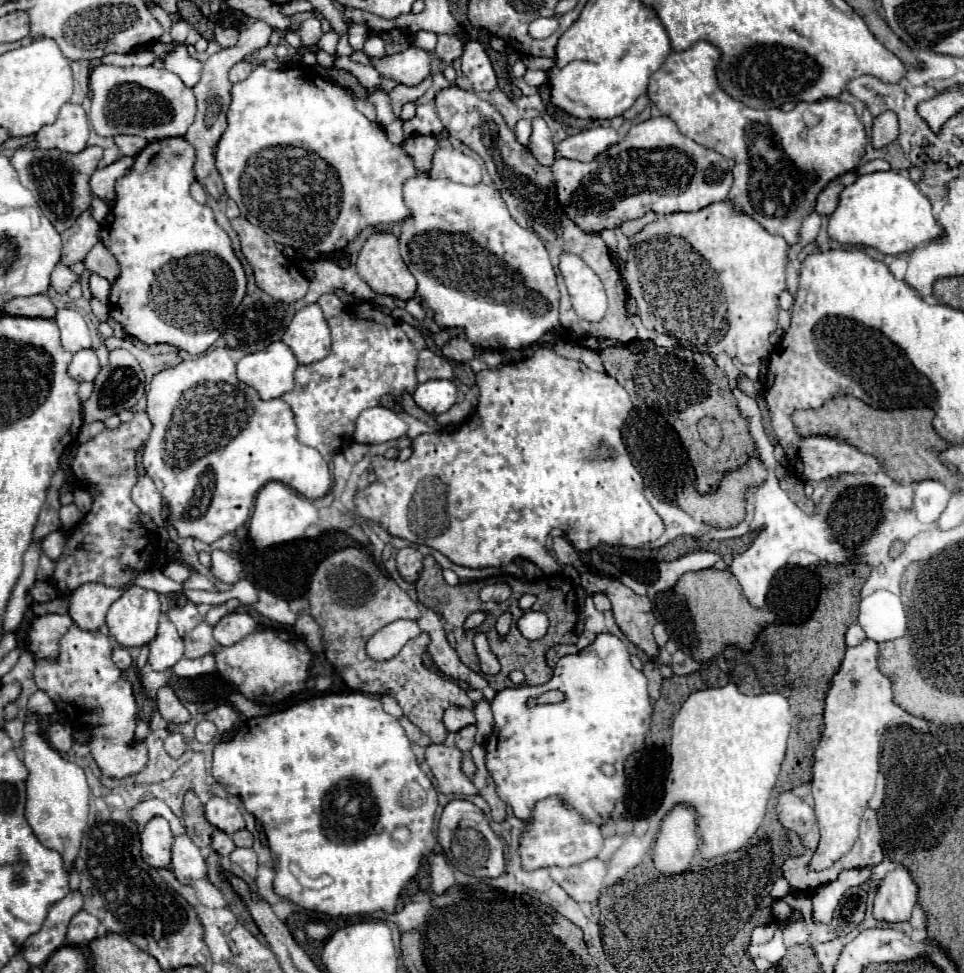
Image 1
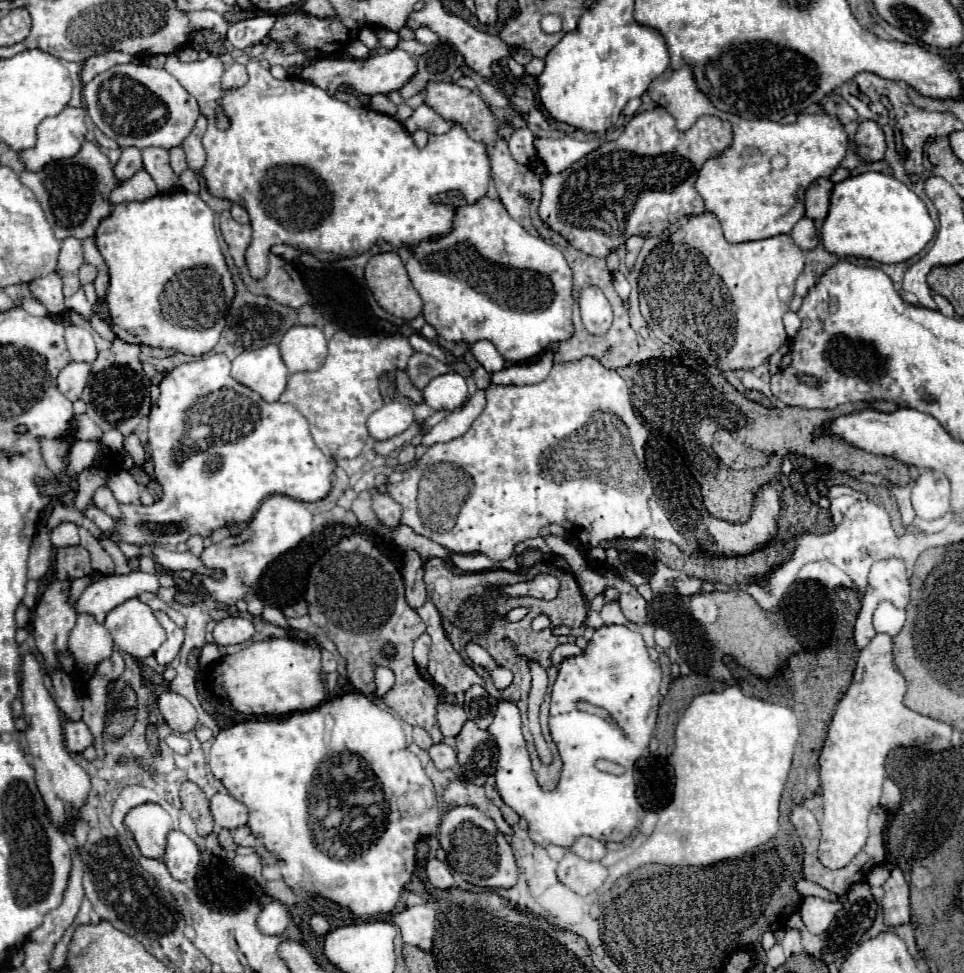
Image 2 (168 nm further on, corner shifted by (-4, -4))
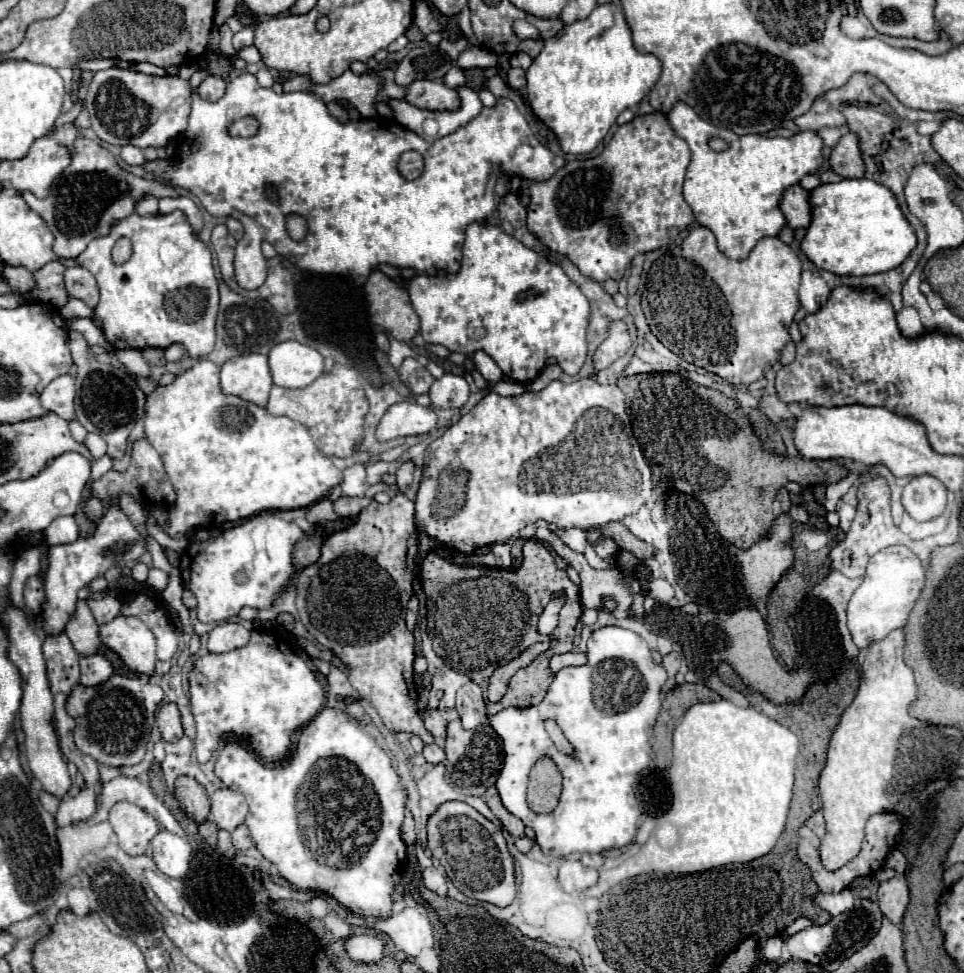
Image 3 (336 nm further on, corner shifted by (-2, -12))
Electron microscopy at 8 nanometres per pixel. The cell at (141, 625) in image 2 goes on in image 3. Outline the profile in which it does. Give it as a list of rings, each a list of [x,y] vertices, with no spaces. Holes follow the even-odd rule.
[[[116,616],[112,622],[100,626],[100,638],[130,670],[148,676],[154,672],[156,638],[140,618]]]

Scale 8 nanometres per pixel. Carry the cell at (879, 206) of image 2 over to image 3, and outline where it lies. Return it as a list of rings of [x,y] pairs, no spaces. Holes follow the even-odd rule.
[[[840,180],[810,192],[812,224],[802,240],[804,254],[816,268],[840,276],[864,276],[898,268],[916,248],[916,232],[890,188],[868,180]]]

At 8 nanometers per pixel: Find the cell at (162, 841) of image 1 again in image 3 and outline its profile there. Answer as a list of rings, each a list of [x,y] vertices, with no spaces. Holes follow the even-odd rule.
[[[118,802],[110,810],[110,824],[118,836],[118,844],[130,856],[148,854],[152,838],[162,830],[148,810],[130,802]]]

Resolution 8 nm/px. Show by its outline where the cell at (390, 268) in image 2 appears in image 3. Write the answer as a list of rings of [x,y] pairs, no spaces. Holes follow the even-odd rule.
[[[374,270],[368,276],[364,288],[372,322],[382,326],[396,340],[412,340],[420,328],[420,320],[408,292],[380,270]]]

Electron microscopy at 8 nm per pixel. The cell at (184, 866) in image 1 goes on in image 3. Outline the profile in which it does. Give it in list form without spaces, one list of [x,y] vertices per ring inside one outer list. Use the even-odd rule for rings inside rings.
[[[160,832],[154,836],[152,852],[156,856],[156,866],[164,876],[180,880],[188,874],[192,848],[186,838],[172,832]]]

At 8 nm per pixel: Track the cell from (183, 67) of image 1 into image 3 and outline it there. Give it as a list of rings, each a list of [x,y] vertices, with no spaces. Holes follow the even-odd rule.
[[[196,70],[190,78],[192,112],[186,134],[176,138],[176,156],[172,160],[146,162],[144,166],[190,190],[212,216],[234,216],[244,224],[244,238],[236,246],[234,260],[236,282],[244,290],[256,290],[266,280],[266,260],[260,252],[264,240],[268,240],[280,256],[286,256],[306,272],[356,276],[360,284],[376,264],[412,268],[424,274],[434,274],[438,270],[456,272],[462,258],[460,250],[466,226],[474,220],[486,220],[496,208],[495,187],[488,187],[492,166],[496,170],[500,164],[510,176],[522,174],[530,180],[548,180],[566,164],[564,156],[558,156],[558,164],[554,164],[556,154],[536,140],[524,116],[508,98],[498,100],[494,108],[482,108],[466,126],[428,144],[412,130],[404,130],[398,122],[394,124],[382,118],[340,122],[314,92],[276,94],[270,88],[262,88],[256,76],[248,72],[230,80],[226,94],[218,102],[206,102],[196,92],[204,78],[208,78],[206,70]],[[244,116],[254,116],[258,120],[258,134],[250,138],[232,138],[226,132],[228,124]],[[406,150],[416,150],[424,156],[424,170],[416,180],[406,180],[398,172],[398,160]],[[270,186],[276,188],[278,200],[268,198],[266,190]],[[290,214],[300,214],[308,222],[308,234],[300,242],[292,240],[286,232],[286,218]]]

